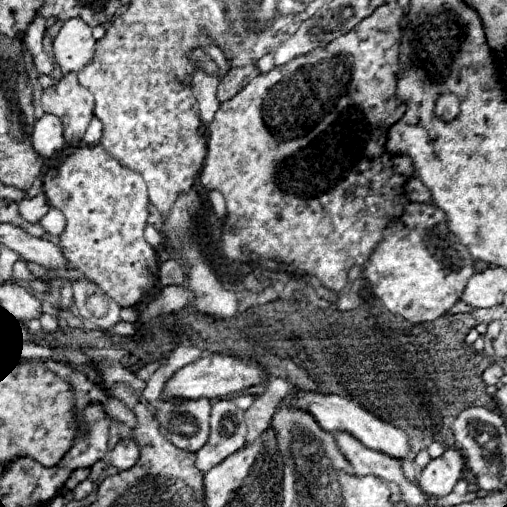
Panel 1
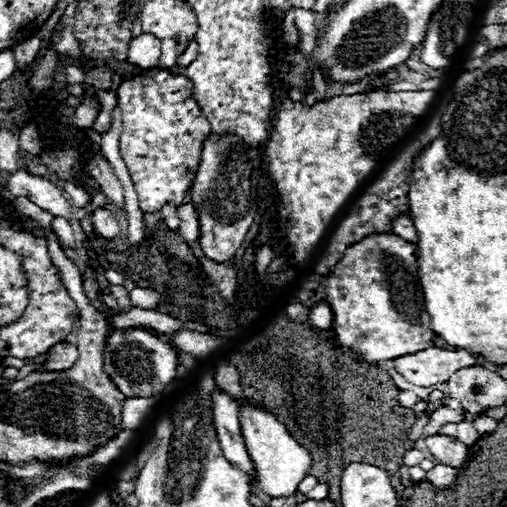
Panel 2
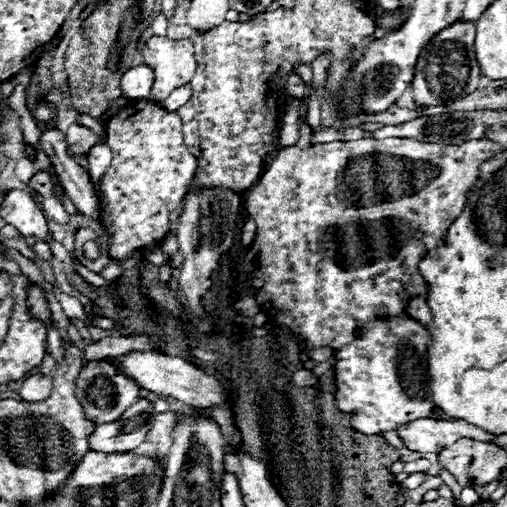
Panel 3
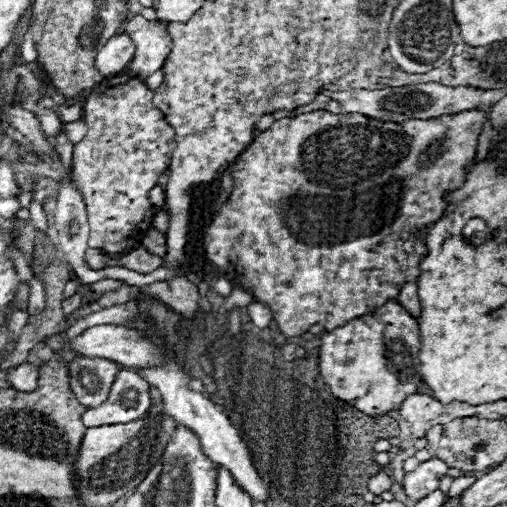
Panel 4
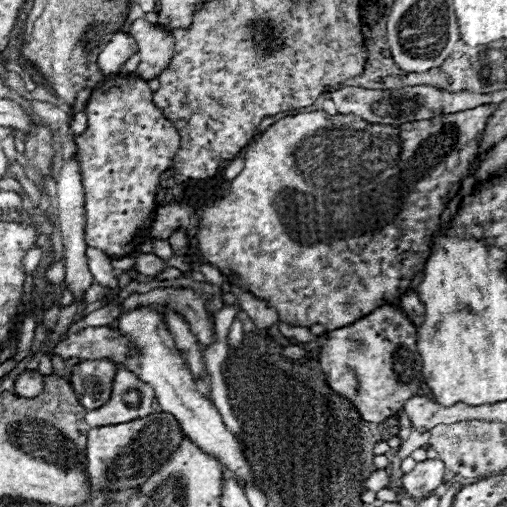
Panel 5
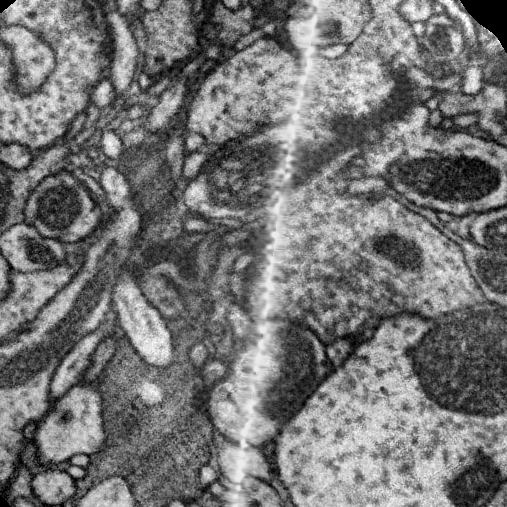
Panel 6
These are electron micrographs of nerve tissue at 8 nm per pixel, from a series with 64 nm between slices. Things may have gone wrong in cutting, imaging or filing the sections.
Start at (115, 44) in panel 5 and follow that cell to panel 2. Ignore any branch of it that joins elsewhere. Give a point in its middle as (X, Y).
(144, 51)

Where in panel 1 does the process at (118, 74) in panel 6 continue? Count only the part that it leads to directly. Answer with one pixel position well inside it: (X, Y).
(18, 303)

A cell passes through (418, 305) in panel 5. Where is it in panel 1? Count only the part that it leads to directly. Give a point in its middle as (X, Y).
(417, 190)

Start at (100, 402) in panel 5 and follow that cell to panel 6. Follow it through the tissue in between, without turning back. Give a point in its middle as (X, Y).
(60, 207)

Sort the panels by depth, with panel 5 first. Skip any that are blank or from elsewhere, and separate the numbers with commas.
5, 4, 1, 3, 2, 6

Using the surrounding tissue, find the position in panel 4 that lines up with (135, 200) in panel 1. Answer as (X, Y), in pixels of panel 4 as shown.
(157, 157)

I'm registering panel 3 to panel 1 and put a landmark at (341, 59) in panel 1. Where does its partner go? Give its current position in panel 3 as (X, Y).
(428, 167)

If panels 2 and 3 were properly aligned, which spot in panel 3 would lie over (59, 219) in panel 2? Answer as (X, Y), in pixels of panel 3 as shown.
(42, 248)

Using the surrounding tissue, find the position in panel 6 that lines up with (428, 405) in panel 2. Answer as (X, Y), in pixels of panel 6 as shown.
(215, 499)

